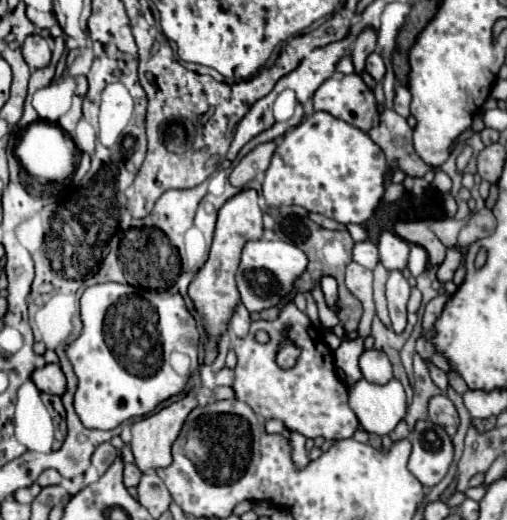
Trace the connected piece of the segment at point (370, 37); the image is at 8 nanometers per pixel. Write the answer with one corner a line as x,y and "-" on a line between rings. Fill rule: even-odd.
365,29
357,37
357,41
351,49
351,61
353,61
357,75
361,75
361,71
365,69
365,59
375,51
375,43
377,43
377,33
373,29

